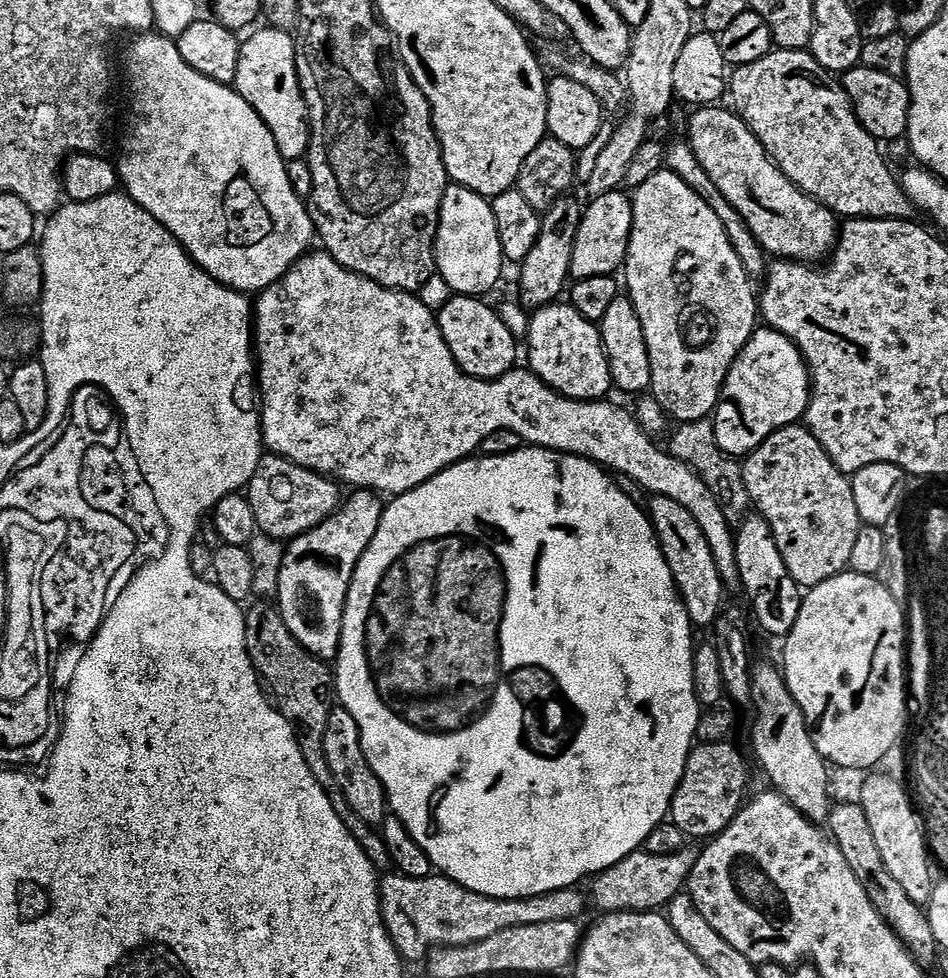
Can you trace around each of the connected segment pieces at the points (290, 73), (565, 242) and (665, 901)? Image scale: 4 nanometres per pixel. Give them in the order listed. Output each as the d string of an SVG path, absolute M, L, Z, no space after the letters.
M264 26L261 32L256 32L252 36L252 41L245 43L242 48L242 55L238 67L239 74L244 77L241 78L238 88L243 95L247 96L249 100L255 100L259 94L264 94L268 99L268 104L272 104L272 114L268 117L267 123L272 126L278 126L286 130L289 125L289 120L292 124L296 124L296 116L300 116L300 96L297 95L296 77L295 73L298 71L298 64L296 64L296 56L298 60L298 44L292 41L291 31L282 28L273 28L271 26Z
M562 202L554 207L548 220L554 225L541 233L530 254L522 262L522 299L525 303L531 302L534 308L543 307L559 301L562 292L570 281L573 264L574 246L577 242L578 230L581 226L583 207L574 202Z
M648 850L632 852L622 862L610 866L605 872L600 873L591 881L592 896L596 899L596 904L601 909L601 913L610 912L655 912L657 910L667 909L675 896L681 895L684 883L689 883L690 877L694 872L694 860L687 856L687 851L674 852L671 854L659 854L660 856L651 856Z

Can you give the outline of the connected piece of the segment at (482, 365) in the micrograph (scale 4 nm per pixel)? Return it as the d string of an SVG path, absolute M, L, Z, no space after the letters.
M453 295L443 305L439 313L440 329L448 339L448 345L456 361L474 376L481 376L484 380L495 380L505 376L507 372L517 367L516 355L521 355L522 348L516 345L517 333L510 330L503 315L496 312L487 304L487 299L479 295Z

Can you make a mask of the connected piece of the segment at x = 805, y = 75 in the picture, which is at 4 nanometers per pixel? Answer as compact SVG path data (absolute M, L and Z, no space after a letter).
M799 48L774 50L758 62L739 67L735 71L732 88L744 103L743 115L774 152L776 147L775 155L780 167L803 192L827 204L841 217L903 220L913 215L914 205L904 193L903 183L884 161L877 137L865 130L864 123L857 118L848 89L827 68L821 68L810 51Z

